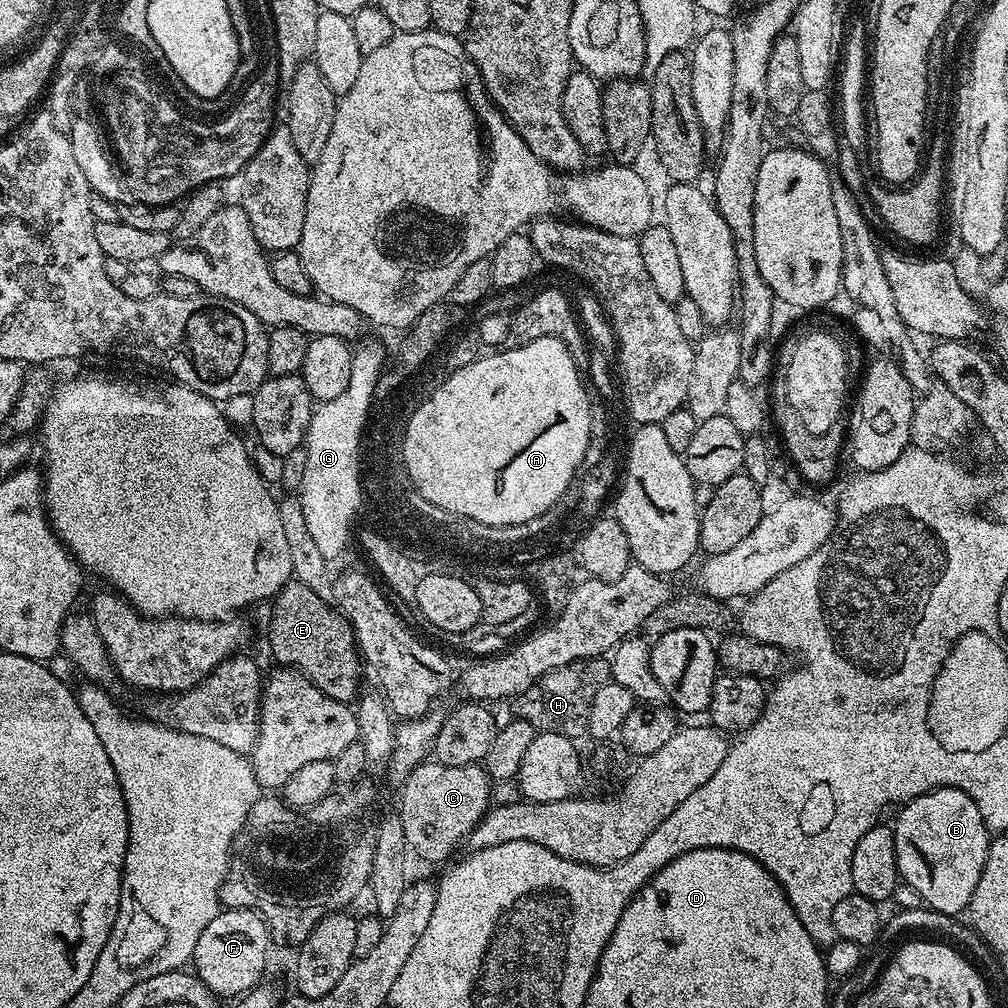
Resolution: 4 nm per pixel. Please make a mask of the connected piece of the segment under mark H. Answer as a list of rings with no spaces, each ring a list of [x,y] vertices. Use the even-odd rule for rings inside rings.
[[[604,658],[575,660],[561,668],[550,670],[540,676],[526,690],[522,690],[511,701],[511,715],[518,720],[530,722],[537,732],[561,732],[563,736],[576,738],[585,731],[588,723],[590,702],[603,684],[609,683],[610,664]]]

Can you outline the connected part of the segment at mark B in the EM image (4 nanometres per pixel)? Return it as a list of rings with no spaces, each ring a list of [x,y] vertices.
[[[950,787],[915,796],[900,810],[894,823],[894,842],[901,881],[914,886],[928,908],[953,917],[963,913],[978,878],[982,878],[982,866],[986,866],[990,833],[982,822],[982,810],[970,794]]]

